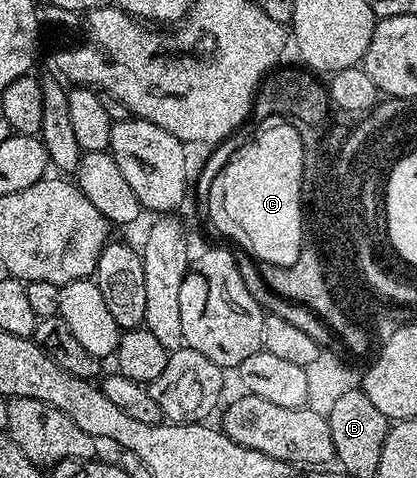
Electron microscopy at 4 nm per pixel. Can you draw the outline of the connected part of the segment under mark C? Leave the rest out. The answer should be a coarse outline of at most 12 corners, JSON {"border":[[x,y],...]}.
{"border":[[239,145],[204,200],[259,263],[303,250],[304,146]]}

